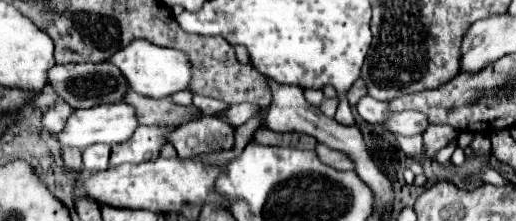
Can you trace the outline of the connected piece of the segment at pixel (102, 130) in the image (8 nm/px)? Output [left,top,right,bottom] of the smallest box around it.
[57,103,139,149]

